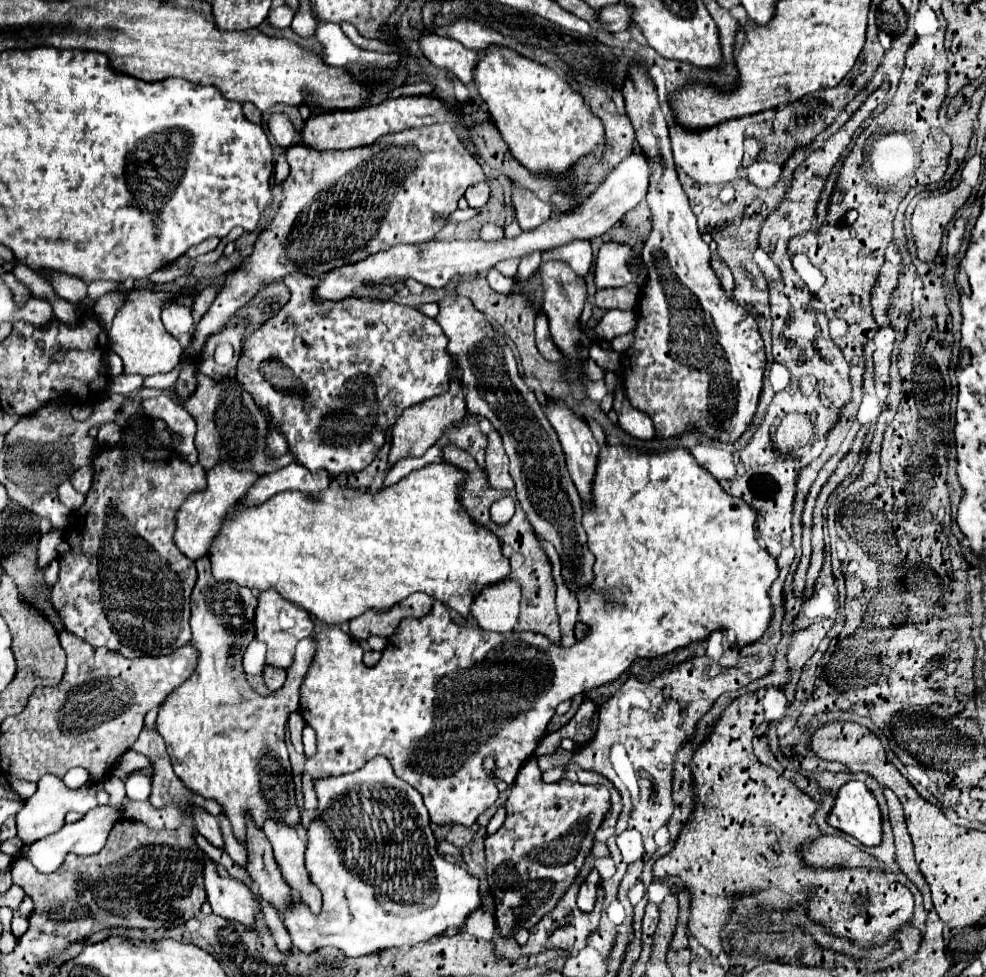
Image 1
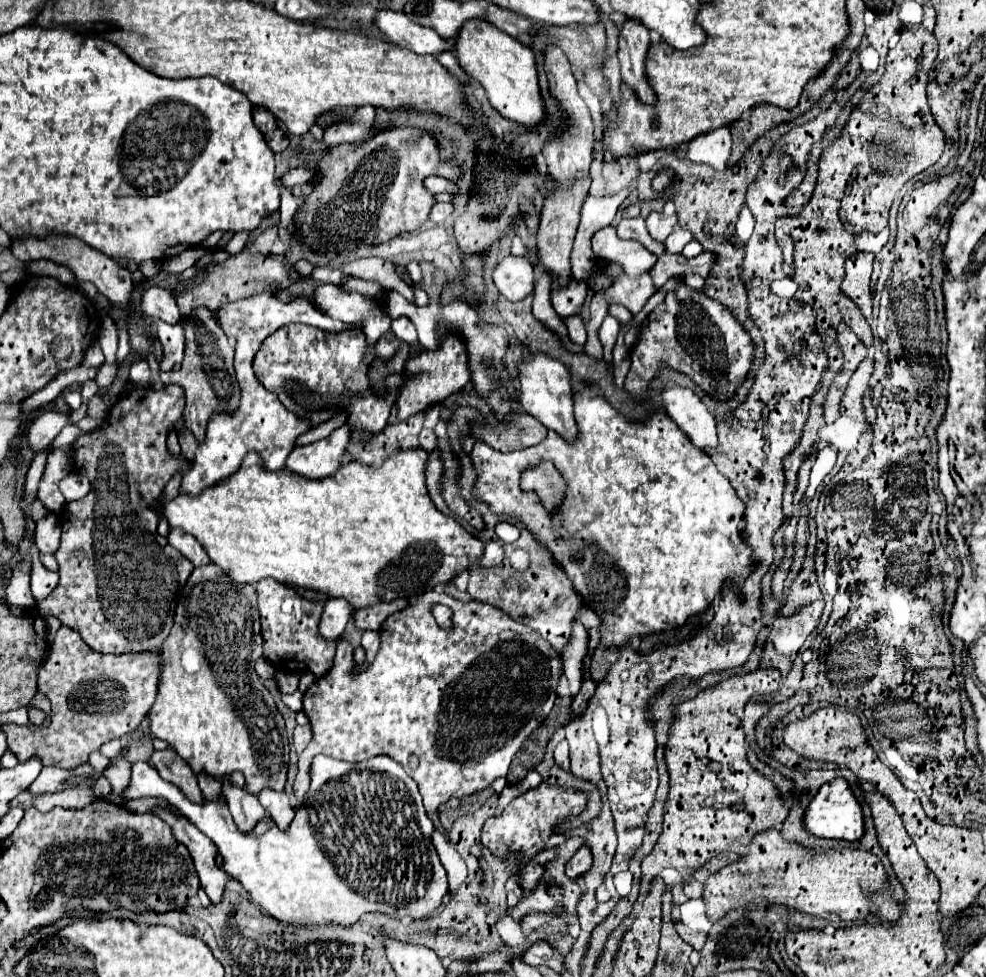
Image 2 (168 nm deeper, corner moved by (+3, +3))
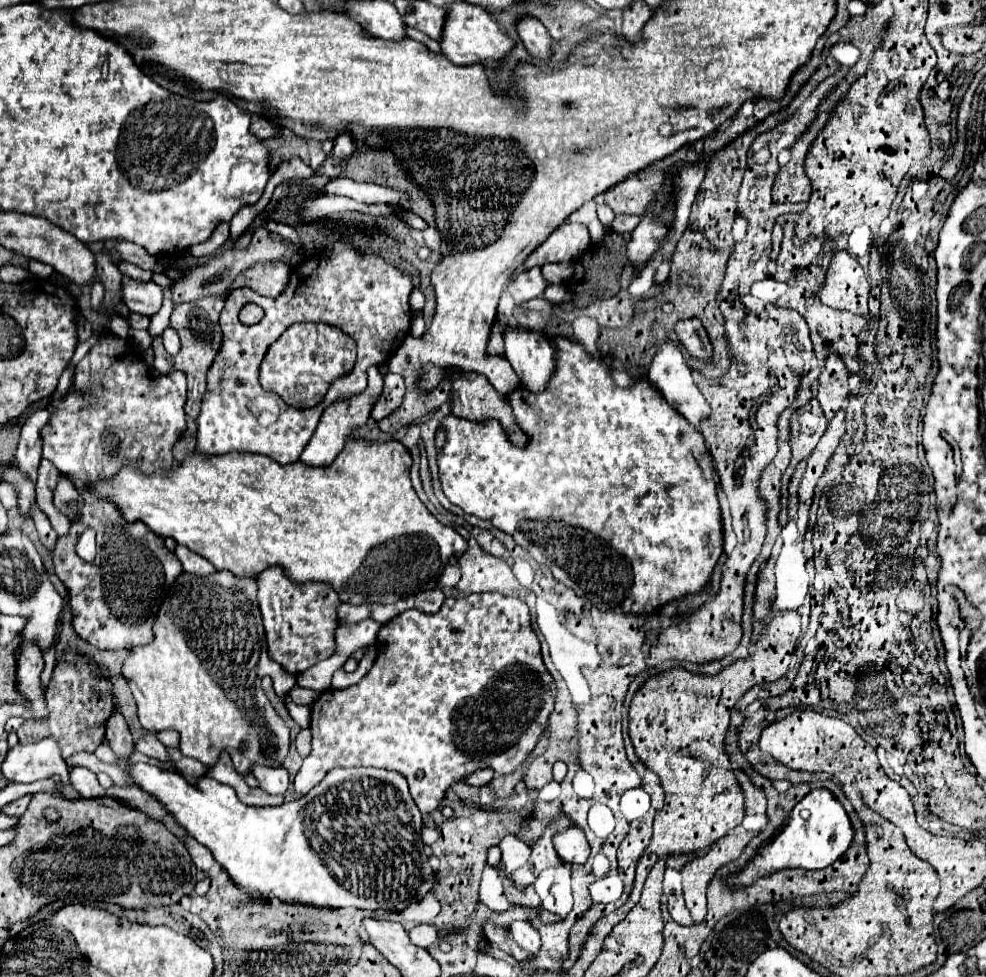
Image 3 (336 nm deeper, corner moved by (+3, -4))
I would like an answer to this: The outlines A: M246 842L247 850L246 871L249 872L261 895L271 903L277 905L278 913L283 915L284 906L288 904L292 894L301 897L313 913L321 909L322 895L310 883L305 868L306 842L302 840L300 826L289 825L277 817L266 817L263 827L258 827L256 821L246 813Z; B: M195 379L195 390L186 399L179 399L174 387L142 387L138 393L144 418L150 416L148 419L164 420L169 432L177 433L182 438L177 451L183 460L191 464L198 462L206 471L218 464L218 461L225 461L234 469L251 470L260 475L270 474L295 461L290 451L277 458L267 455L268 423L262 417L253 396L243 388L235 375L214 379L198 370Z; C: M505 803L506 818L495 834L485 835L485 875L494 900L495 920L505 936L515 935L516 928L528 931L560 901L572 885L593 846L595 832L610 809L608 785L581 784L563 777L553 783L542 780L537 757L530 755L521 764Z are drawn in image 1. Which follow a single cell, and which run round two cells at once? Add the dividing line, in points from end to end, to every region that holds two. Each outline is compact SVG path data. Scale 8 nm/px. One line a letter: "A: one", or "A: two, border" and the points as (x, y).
A: two, border (263, 827), (263, 832), (271, 844), (273, 858), (292, 893)
B: two, border (141, 399), (163, 394), (186, 410), (196, 424), (193, 443), (197, 451), (197, 461)
C: one

